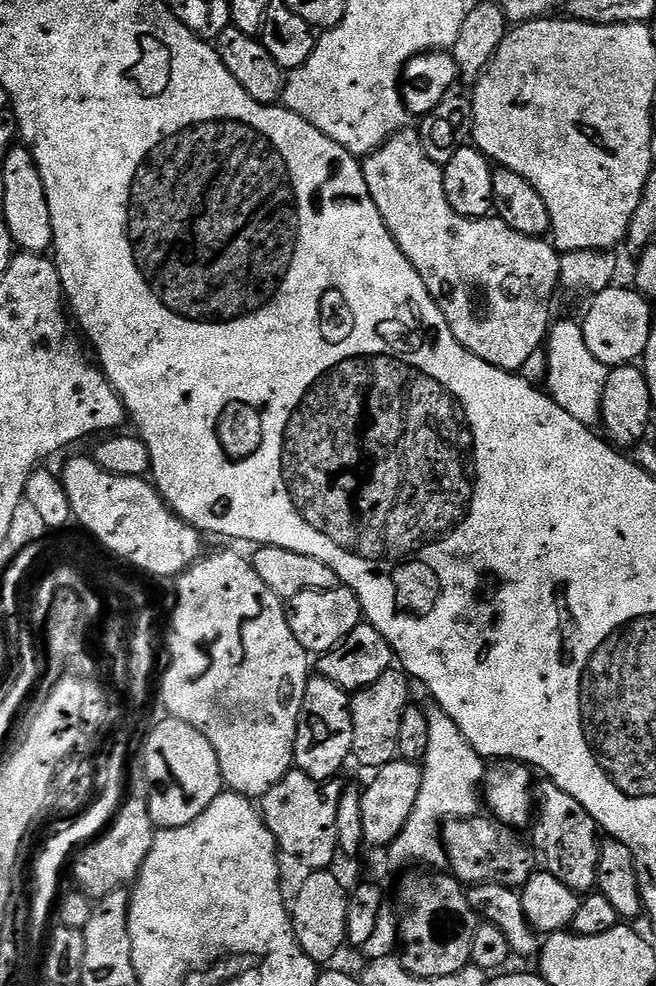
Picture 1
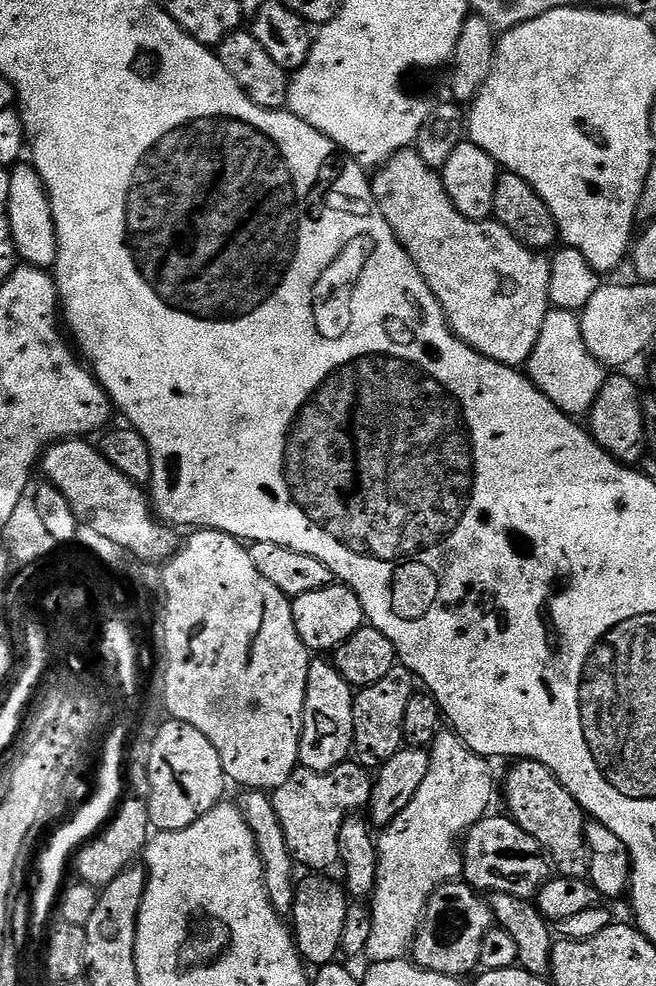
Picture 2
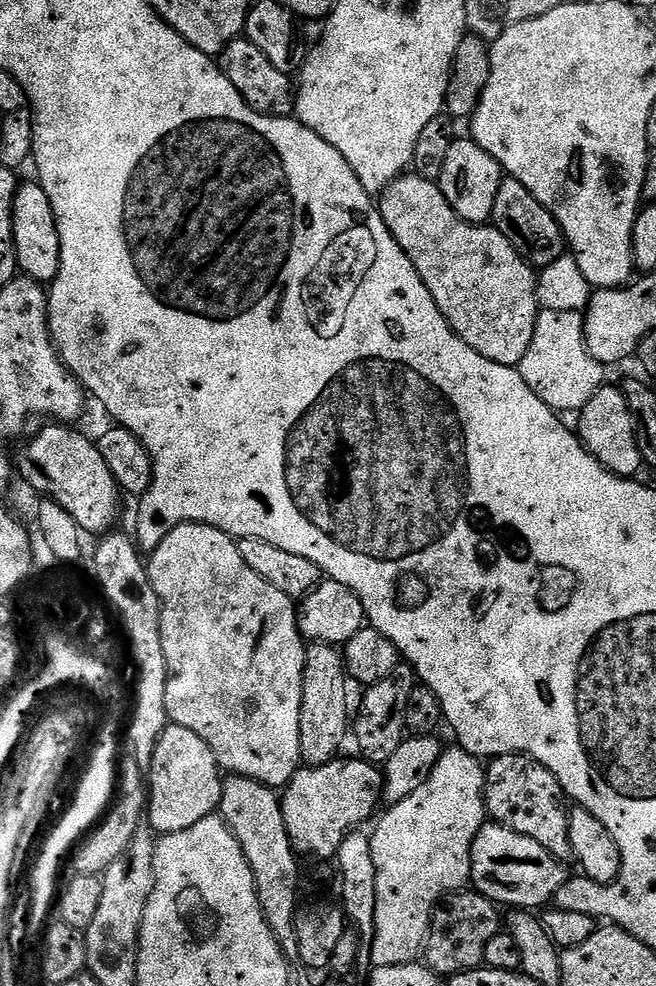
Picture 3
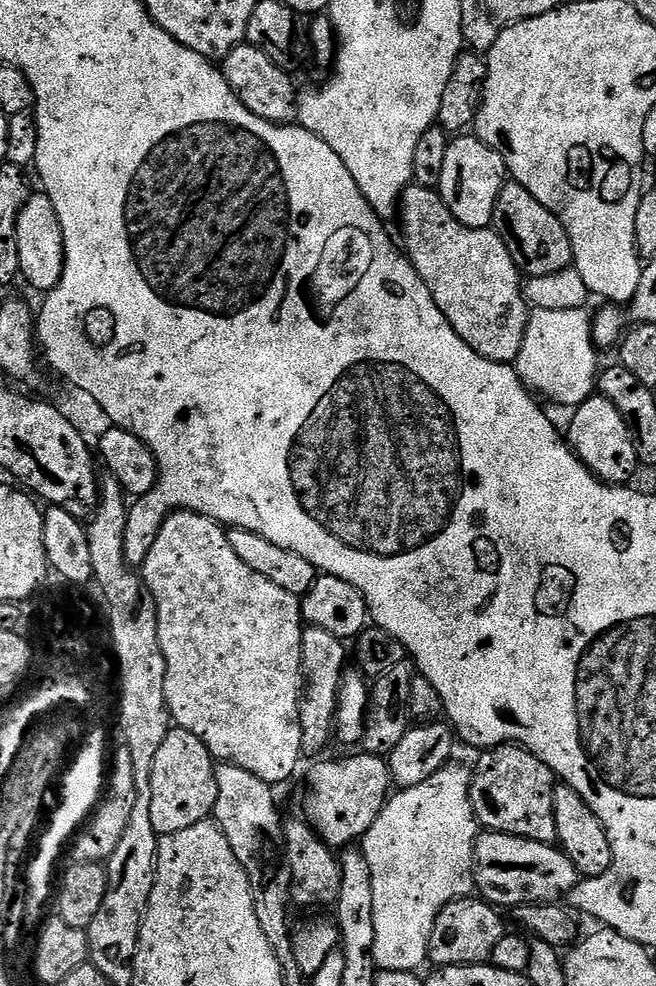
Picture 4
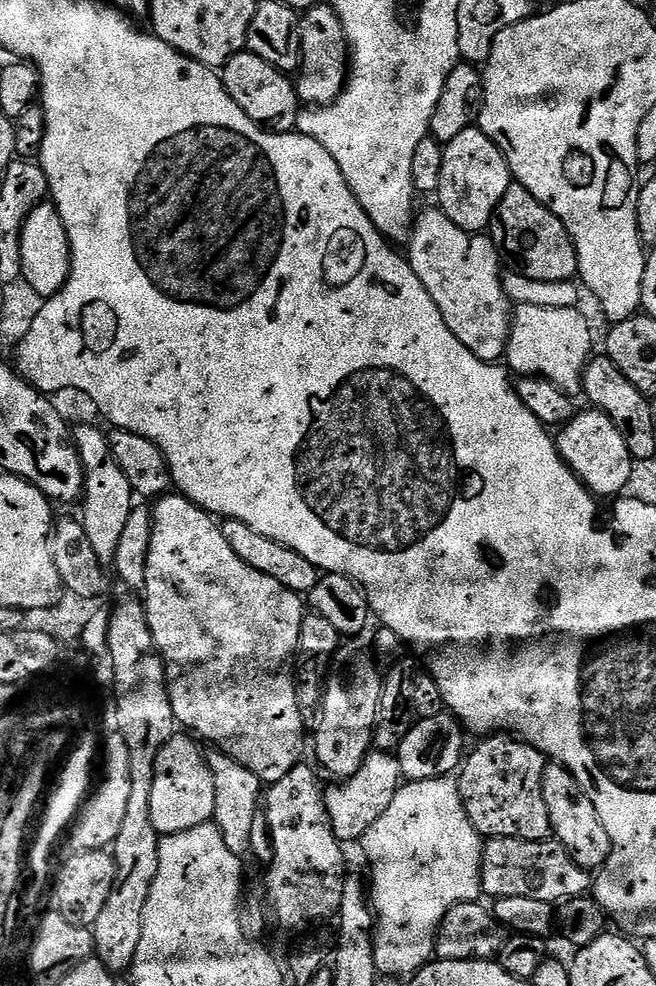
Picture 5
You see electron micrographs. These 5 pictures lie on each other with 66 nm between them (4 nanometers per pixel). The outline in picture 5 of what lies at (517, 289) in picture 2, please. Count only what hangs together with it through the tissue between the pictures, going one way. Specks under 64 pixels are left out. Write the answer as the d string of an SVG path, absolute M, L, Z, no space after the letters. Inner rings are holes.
M438 206L422 208L415 213L412 234L406 241L408 264L414 270L414 274L418 274L418 282L426 286L426 294L434 298L434 306L438 306L442 318L446 318L450 334L454 334L454 338L458 338L458 342L462 342L462 346L466 346L470 354L489 362L503 361L508 351L514 305L504 289L504 276L502 271L500 272L500 251L496 249L491 235L467 232L454 226L454 222L450 222L450 218Z

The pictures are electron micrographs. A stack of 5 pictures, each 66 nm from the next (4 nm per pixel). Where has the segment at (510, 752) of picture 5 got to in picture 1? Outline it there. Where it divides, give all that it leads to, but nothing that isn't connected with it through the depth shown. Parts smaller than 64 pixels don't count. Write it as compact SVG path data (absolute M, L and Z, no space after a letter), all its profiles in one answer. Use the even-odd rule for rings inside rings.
M544 782L544 785L539 788L540 785L534 792L538 807L535 809L534 823L530 828L531 847L542 857L543 867L559 887L572 894L591 893L596 888L598 878L598 858L602 843L601 829L586 810L586 806L582 806L578 798L574 798L557 784Z

